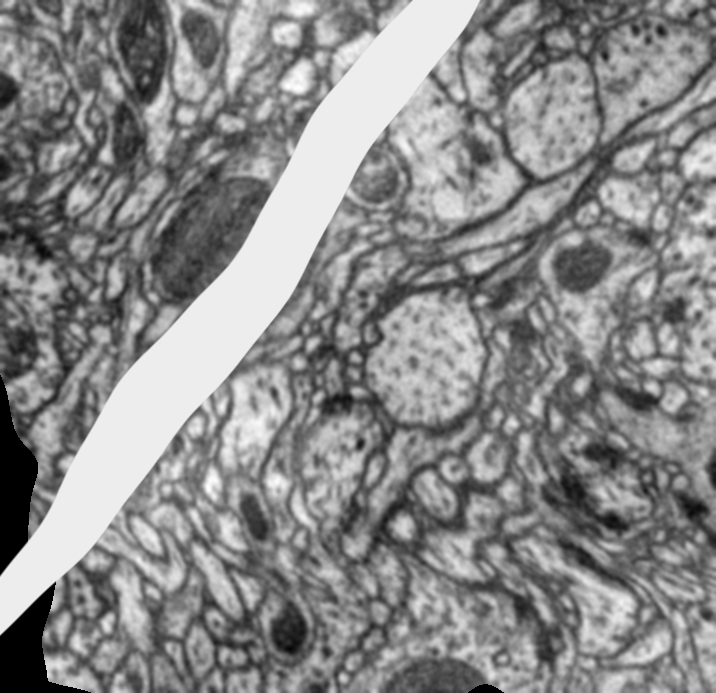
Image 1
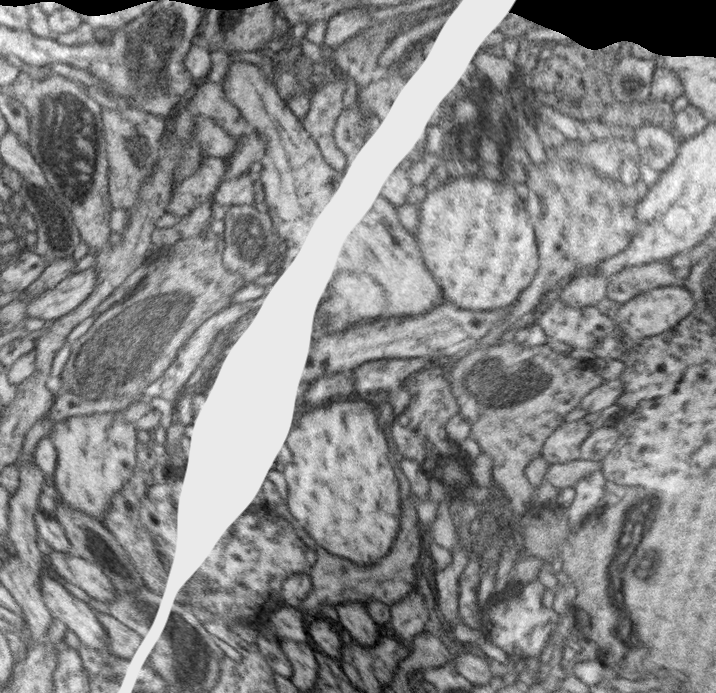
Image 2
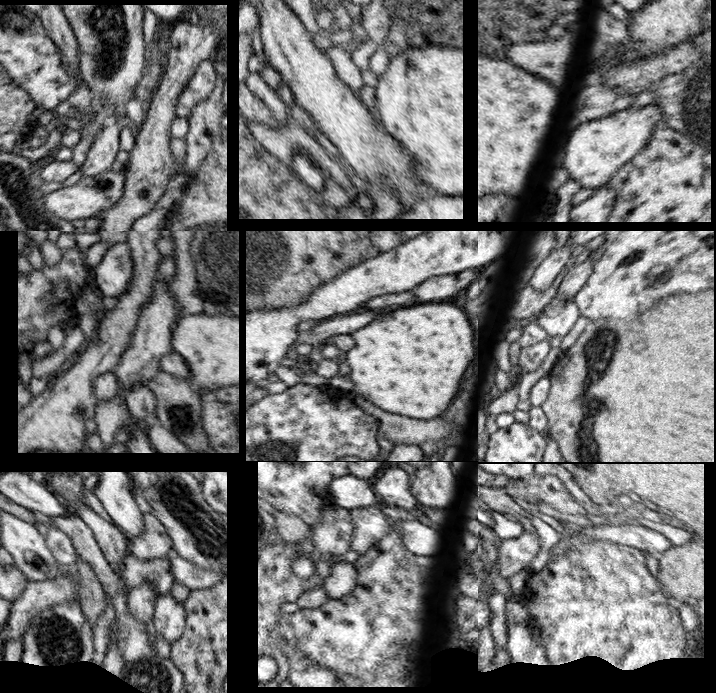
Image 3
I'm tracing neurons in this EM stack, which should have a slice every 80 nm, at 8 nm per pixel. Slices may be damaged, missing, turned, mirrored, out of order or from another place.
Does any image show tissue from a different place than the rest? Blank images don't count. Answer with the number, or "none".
none

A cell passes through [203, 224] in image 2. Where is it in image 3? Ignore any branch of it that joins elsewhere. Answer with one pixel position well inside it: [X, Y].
[205, 119]

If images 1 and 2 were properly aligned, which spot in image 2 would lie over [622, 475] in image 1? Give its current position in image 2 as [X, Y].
[524, 597]

